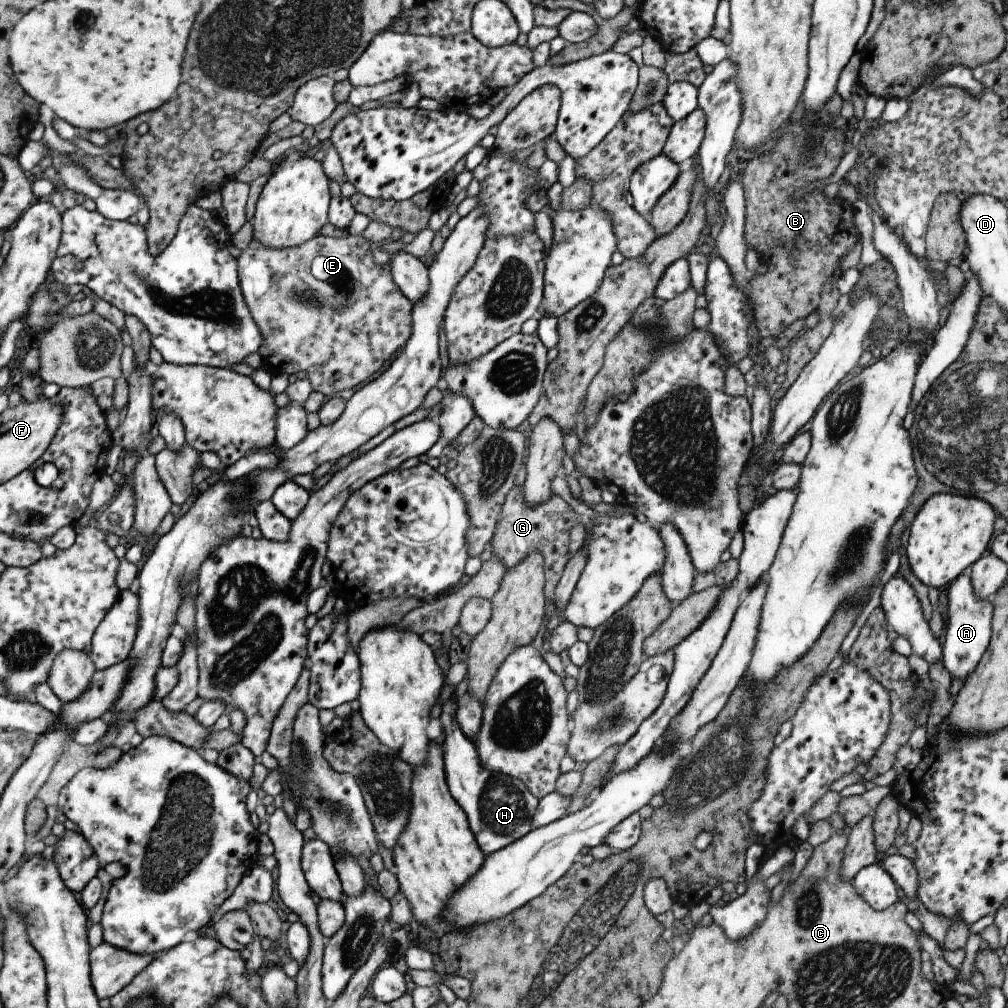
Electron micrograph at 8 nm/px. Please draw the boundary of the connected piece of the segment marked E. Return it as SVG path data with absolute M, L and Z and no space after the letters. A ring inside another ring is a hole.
M317 234L308 241L291 248L251 249L247 247L235 258L235 262L243 304L249 310L251 320L255 321L255 326L257 326L259 334L261 334L261 344L257 348L257 353L271 373L279 369L287 376L296 374L299 371L306 372L306 378L309 380L313 391L319 392L323 396L333 396L333 394L337 394L341 390L355 388L359 382L367 380L375 370L379 370L383 366L385 360L389 360L397 352L397 349L401 350L407 344L407 338L411 334L412 304L395 286L390 273L389 262L381 265L381 267L373 262L369 242L363 238L362 234L348 234L339 238Z

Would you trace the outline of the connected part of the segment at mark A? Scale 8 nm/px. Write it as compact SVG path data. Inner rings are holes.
M961 572L947 586L947 618L944 622L945 639L941 644L941 664L951 678L964 681L971 674L989 644L991 632L991 601L979 600L971 588L970 576Z

